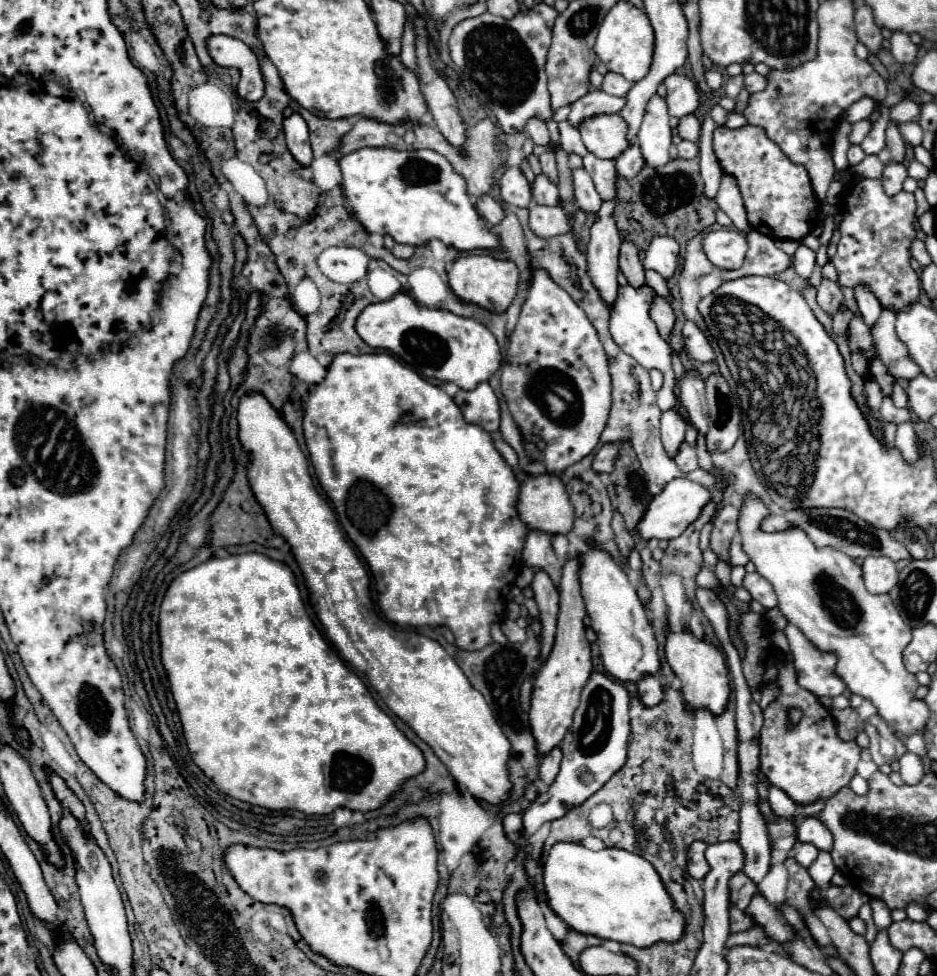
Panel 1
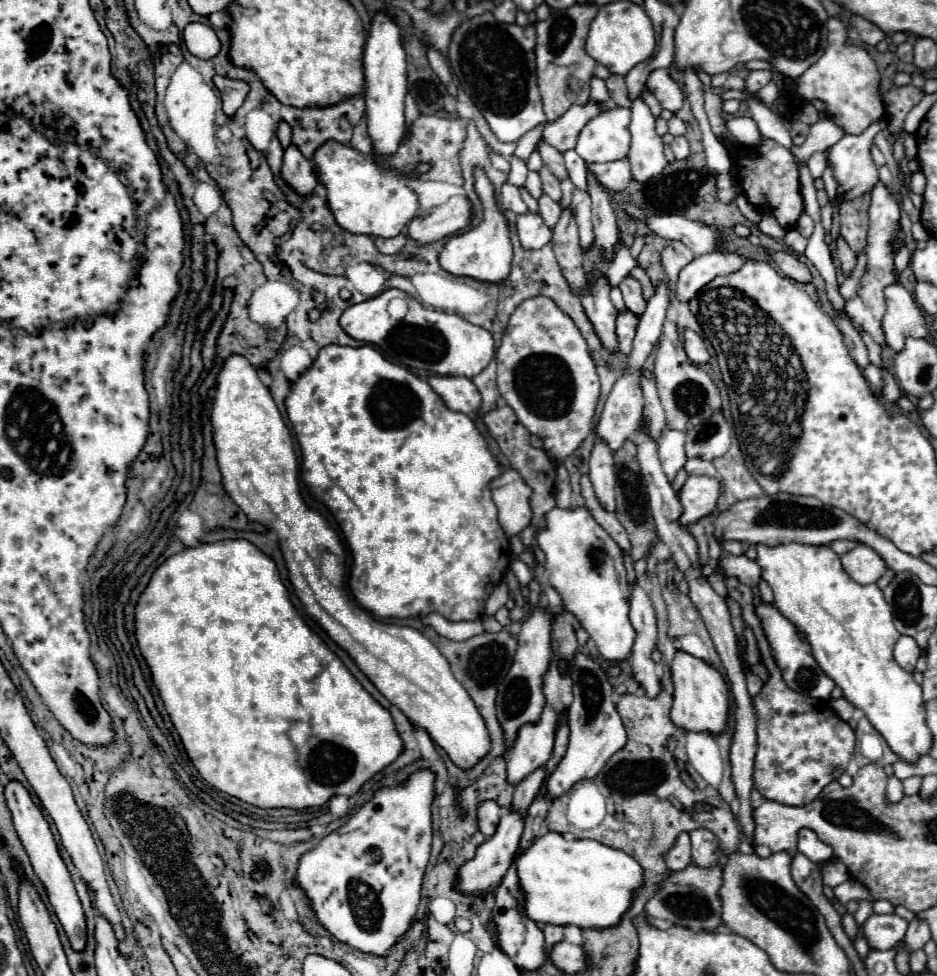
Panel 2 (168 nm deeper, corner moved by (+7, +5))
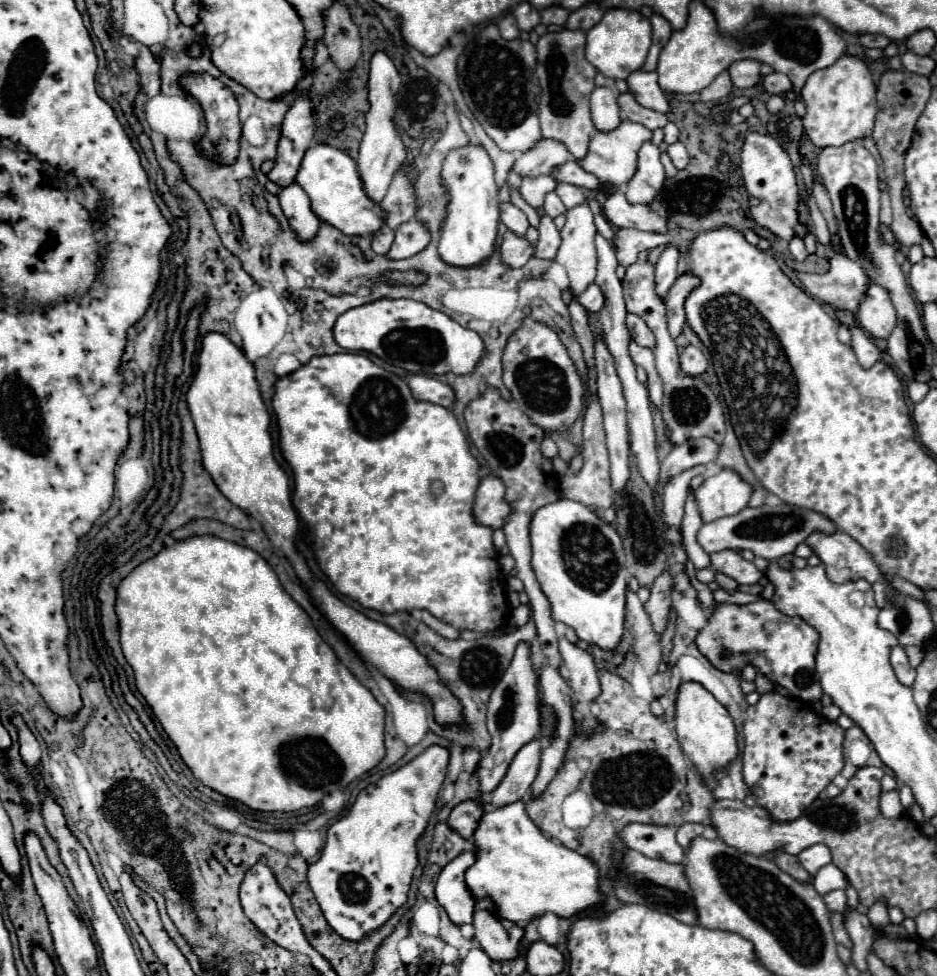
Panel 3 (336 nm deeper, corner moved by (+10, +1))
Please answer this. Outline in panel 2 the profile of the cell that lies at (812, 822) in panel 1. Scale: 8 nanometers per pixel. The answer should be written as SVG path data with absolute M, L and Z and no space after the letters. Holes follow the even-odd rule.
M802 829L800 831L800 839L798 839L798 851L802 855L806 855L810 861L822 865L826 861L832 859L834 851L832 847L828 847L826 843L822 843L814 831L808 831L808 829Z

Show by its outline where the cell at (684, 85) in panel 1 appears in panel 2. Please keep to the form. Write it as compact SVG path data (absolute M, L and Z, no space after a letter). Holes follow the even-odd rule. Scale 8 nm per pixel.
M656 69L646 79L646 89L660 101L662 109L676 113L684 103L684 93L666 69Z

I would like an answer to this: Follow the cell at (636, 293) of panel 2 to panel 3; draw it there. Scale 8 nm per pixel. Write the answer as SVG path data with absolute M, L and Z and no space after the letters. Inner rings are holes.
M627 313L627 327L629 327L631 337L633 337L641 347L649 347L649 349L651 349L651 347L655 345L653 333L649 331L649 327L645 327L645 321L643 321L639 315Z

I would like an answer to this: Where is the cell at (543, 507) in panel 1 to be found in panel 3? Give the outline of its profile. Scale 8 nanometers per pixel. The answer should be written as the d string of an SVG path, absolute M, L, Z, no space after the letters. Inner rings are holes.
M489 475L481 481L475 495L473 513L481 525L491 529L501 529L505 525L505 519L513 513L513 507L505 499L505 483L501 483L501 479Z

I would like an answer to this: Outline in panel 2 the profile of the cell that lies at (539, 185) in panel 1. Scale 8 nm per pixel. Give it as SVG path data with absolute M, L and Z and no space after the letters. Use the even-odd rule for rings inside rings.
M542 195L538 203L540 203L540 217L542 217L542 221L544 221L550 229L554 229L556 223L558 223L558 219L560 219L560 213L562 213L560 205L558 205L556 201L548 199L548 195Z

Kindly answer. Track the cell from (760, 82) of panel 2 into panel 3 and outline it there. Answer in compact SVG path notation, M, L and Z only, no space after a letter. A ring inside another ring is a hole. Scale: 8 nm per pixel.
M771 73L771 75L763 77L763 89L771 95L783 95L785 91L791 89L791 81L783 73Z

